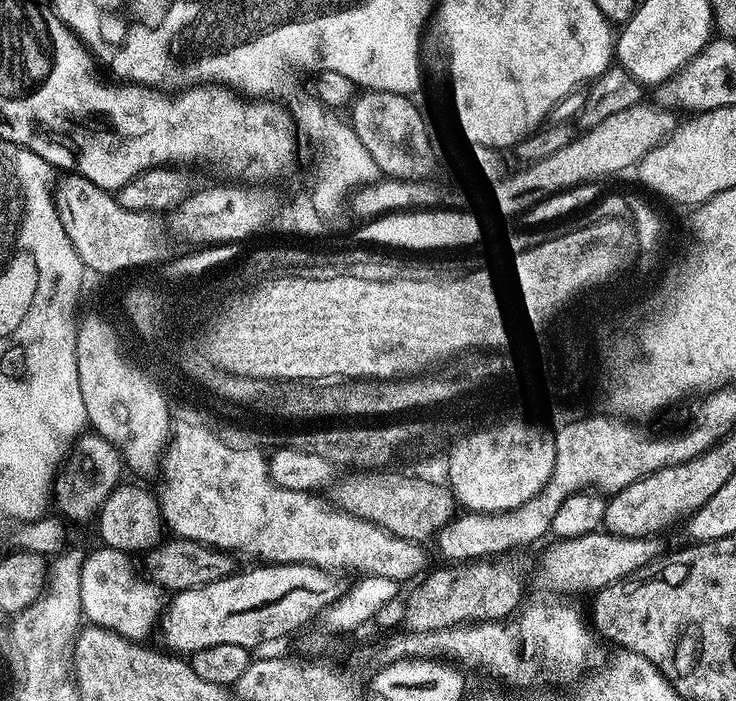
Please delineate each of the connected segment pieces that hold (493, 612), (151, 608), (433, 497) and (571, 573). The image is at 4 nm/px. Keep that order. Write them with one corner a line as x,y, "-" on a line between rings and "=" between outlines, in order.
481,558
452,562
448,568
436,568
408,596
408,605
404,608
407,627
413,632
418,630
442,630
455,624
479,622
481,620
503,620
521,607
524,596
524,580
510,558
=
97,546
93,552
89,551
82,562
82,594
80,595
80,610
83,619
89,625
97,628
105,628
108,632
116,632
120,636
125,636
128,640
137,642
143,641
144,635
148,631
153,631
158,617
162,612
162,600
160,604
161,589
154,584
139,578
135,580
132,577
132,568
128,565
130,560
129,553
119,552
118,549
112,549
105,546
=
372,476
371,479
349,481
343,491
343,497
346,503
344,511
350,513
351,516
374,522
398,538
417,542
424,542
427,536
428,539
433,537
454,516
454,511
452,512
452,508
454,509
453,495
445,495
445,492
437,491
436,488
429,487
428,484
401,479
401,476
=
597,530
578,538
555,541
542,556
542,568
553,582
564,588
592,588
599,590
615,581
631,576
646,564
651,564
663,552
662,544
654,536
614,535

